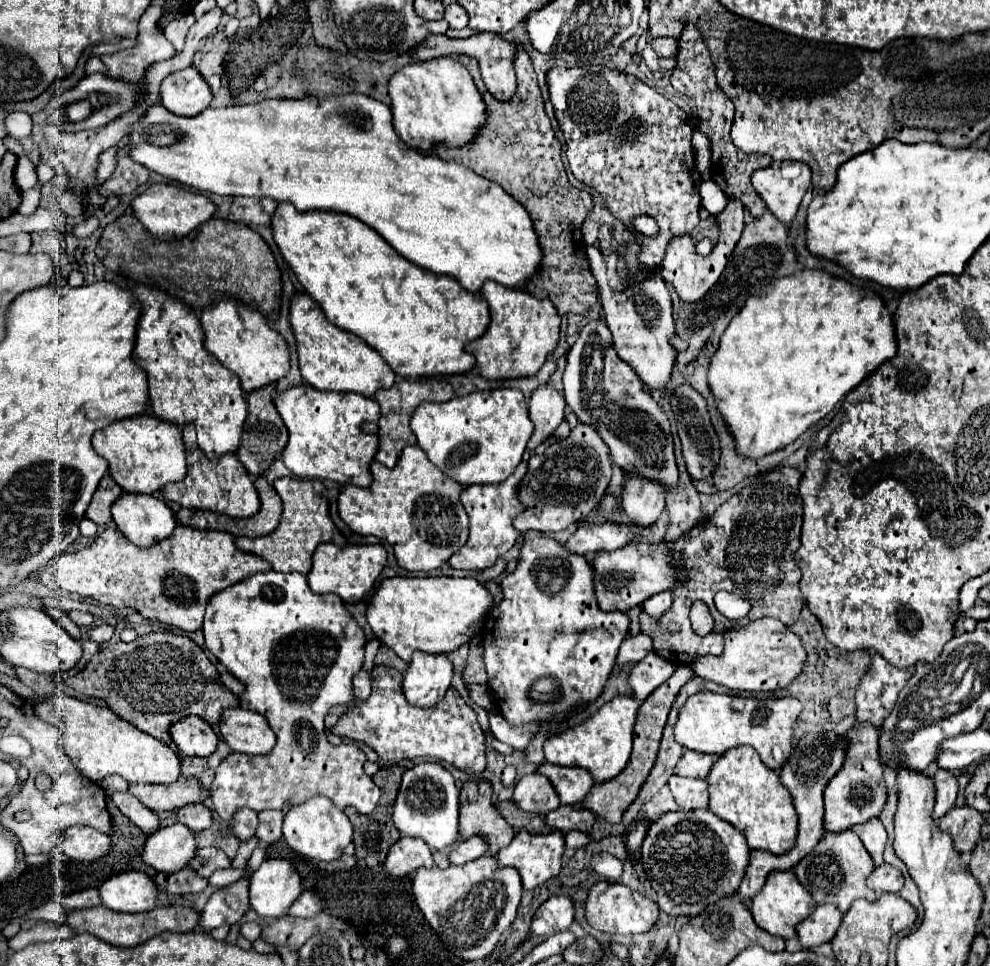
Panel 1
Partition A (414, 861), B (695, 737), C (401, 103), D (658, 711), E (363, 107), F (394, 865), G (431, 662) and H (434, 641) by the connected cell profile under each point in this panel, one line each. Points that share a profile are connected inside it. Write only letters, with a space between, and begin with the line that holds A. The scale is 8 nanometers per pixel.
A F
B
C
D
E
G
H

